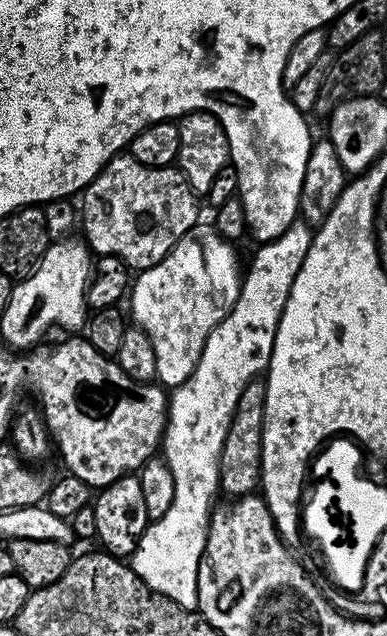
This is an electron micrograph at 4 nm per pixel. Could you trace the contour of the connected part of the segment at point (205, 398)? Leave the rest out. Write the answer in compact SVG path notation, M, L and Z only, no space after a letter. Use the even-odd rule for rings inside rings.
M293 223L281 236L261 245L262 253L241 277L236 292L238 301L207 334L199 362L189 380L173 389L160 445L164 458L192 458L192 462L198 464L196 460L200 460L202 454L212 458L214 452L222 452L240 394L270 366L272 346L282 308L290 294L290 284L310 248L311 233L305 232L300 224Z

